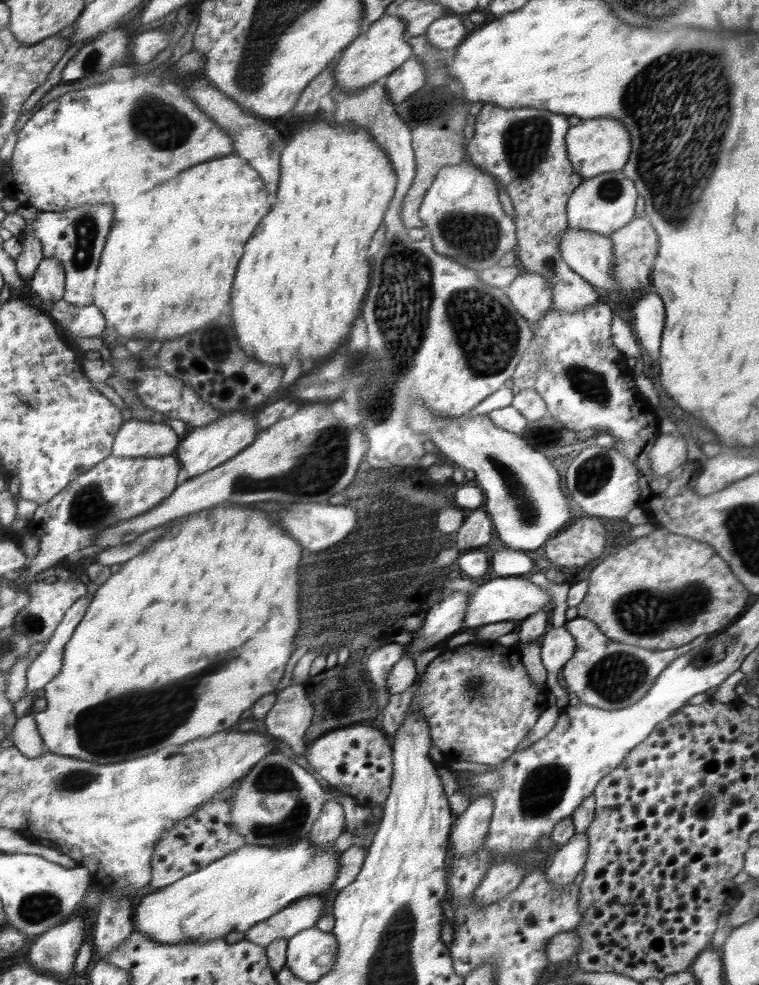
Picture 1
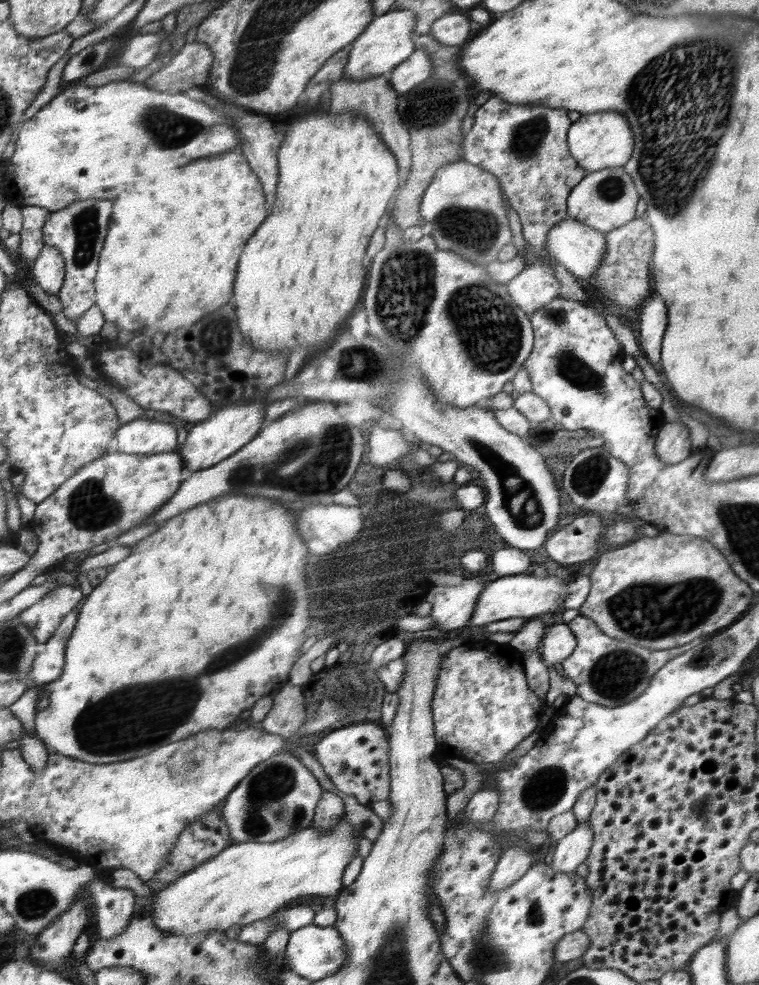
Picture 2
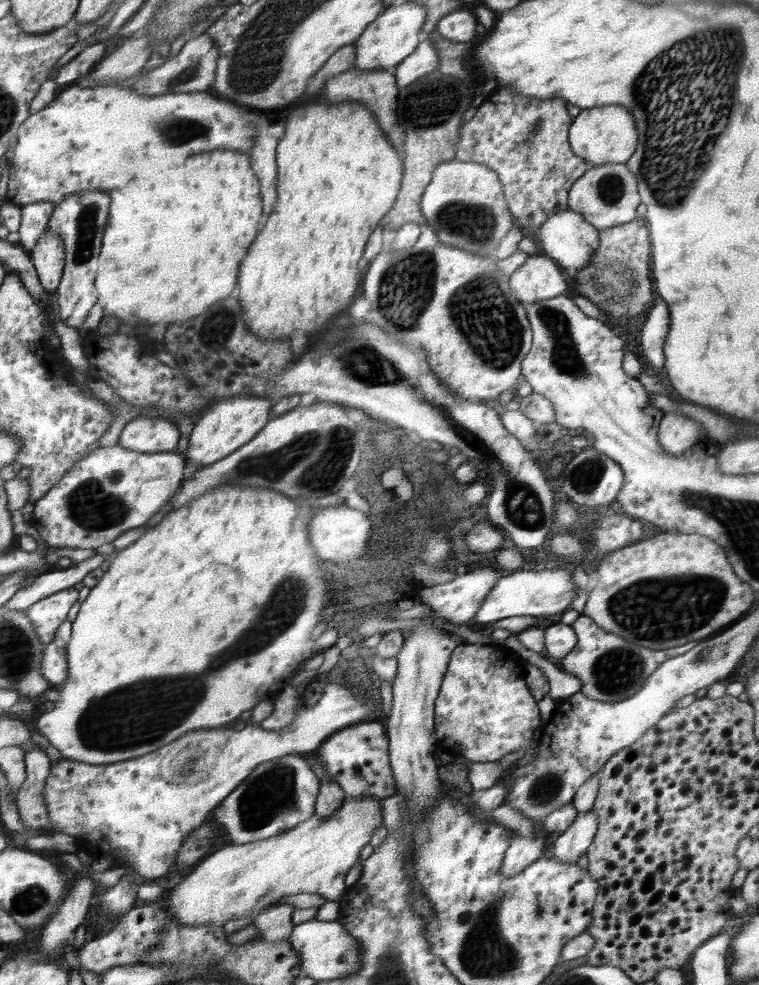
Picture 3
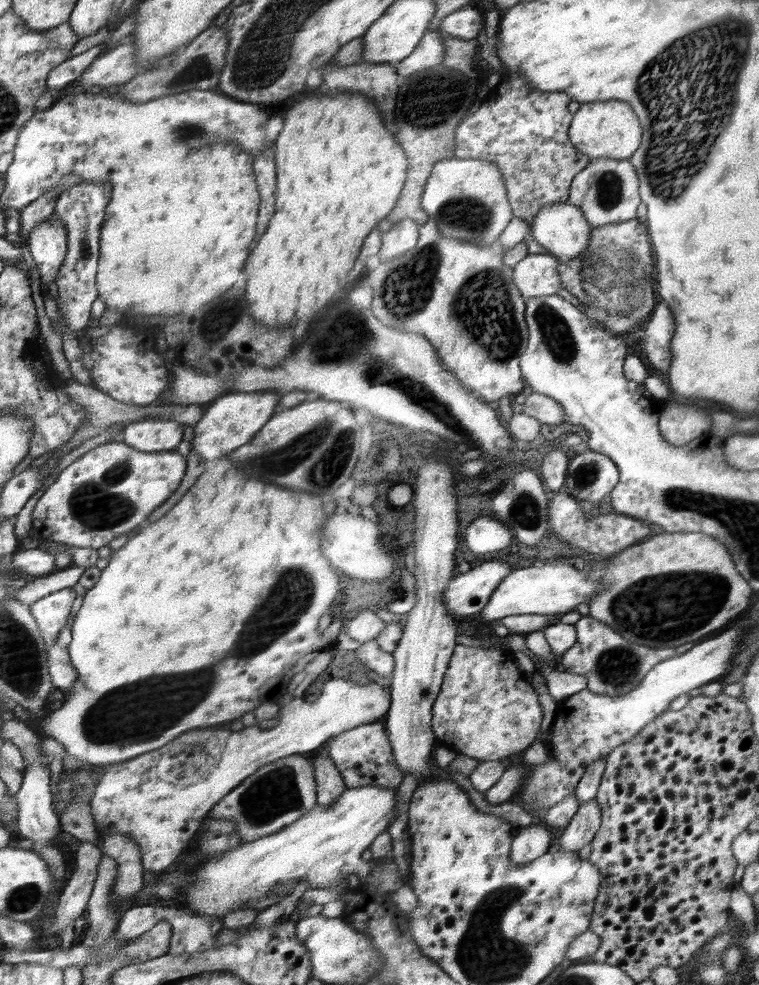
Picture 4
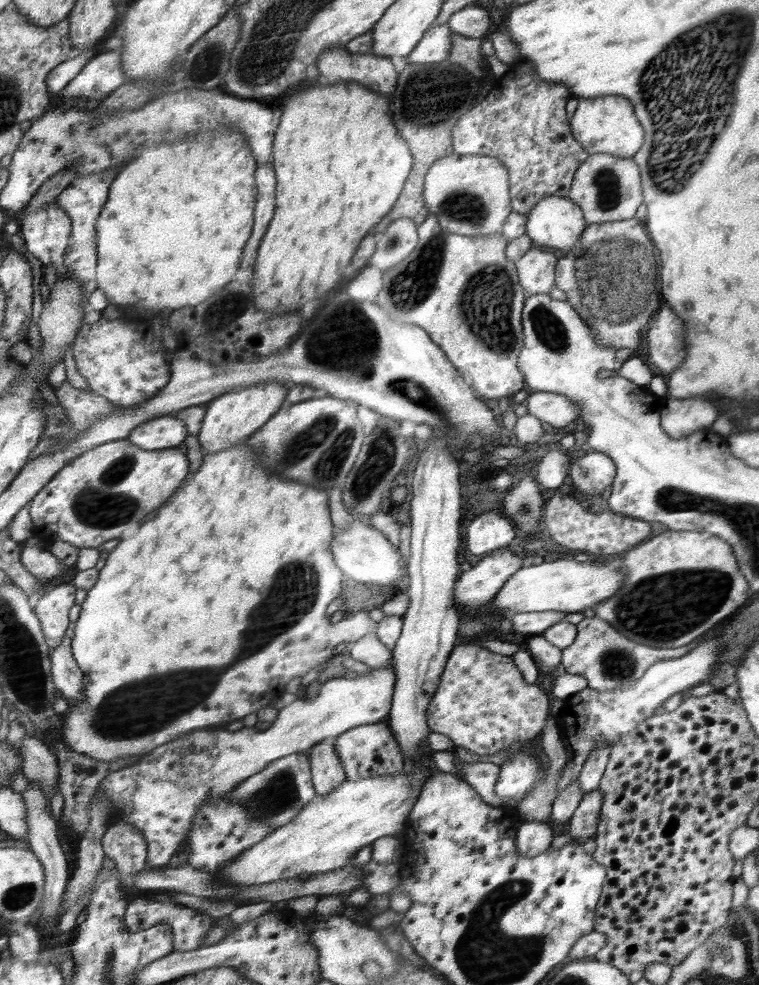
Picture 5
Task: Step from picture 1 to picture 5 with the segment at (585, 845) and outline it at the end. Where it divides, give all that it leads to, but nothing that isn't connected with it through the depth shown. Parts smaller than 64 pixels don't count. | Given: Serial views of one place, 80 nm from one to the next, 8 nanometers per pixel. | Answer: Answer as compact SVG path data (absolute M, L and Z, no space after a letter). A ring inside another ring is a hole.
M599 788L584 794L582 800L580 800L580 805L569 820L570 829L568 834L571 836L571 842L582 845L588 838L595 836L600 815L602 815L604 798L605 796Z

